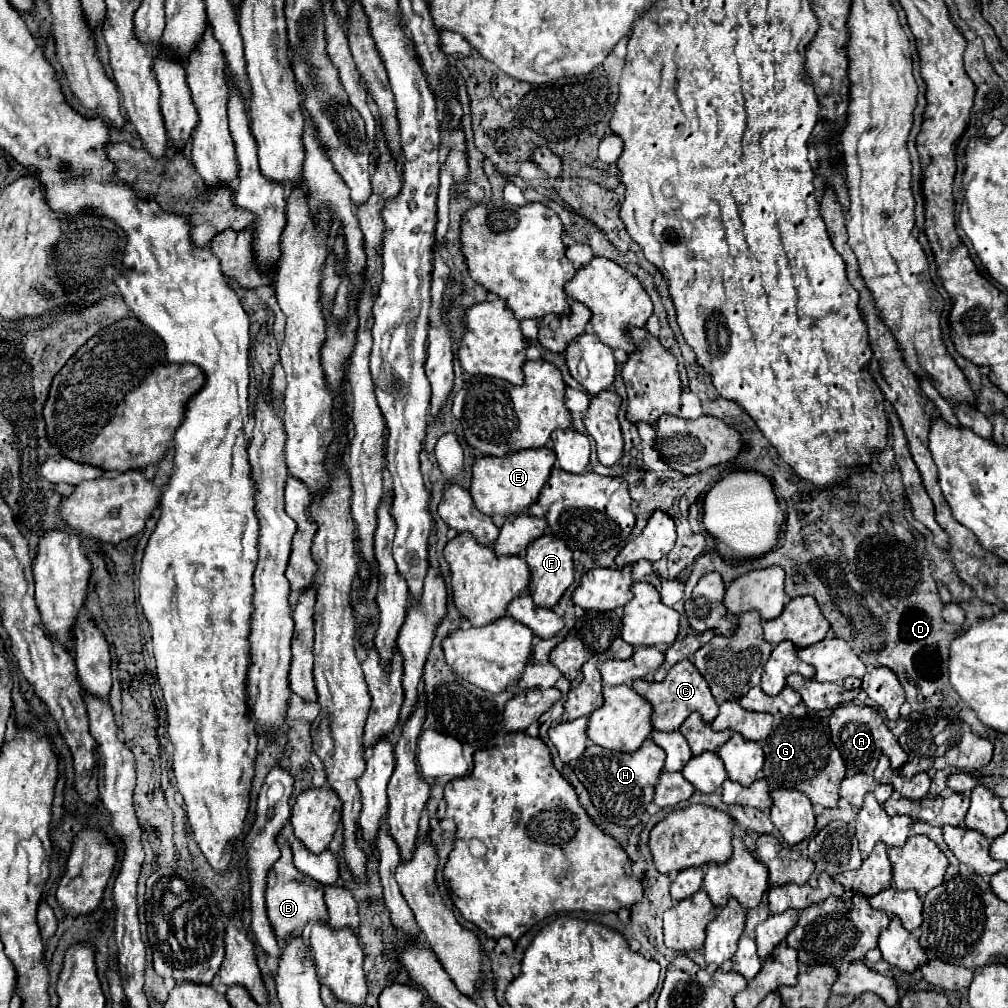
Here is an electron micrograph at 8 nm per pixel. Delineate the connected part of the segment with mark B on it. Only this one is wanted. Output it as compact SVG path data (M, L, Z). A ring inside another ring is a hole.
M278 836L278 846L282 856L274 862L274 866L268 872L268 886L266 886L266 908L268 908L268 920L276 932L276 938L280 942L286 942L292 934L300 932L310 920L314 922L328 922L328 912L324 904L324 886L320 882L314 882L312 878L300 874L296 866L292 864L292 850L290 844Z

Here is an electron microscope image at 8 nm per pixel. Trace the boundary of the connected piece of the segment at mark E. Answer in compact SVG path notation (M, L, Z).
M548 448L520 450L520 454L496 458L480 456L472 464L472 486L470 496L480 512L486 516L512 516L526 512L538 498L542 486L546 484L550 470L556 462L556 454Z

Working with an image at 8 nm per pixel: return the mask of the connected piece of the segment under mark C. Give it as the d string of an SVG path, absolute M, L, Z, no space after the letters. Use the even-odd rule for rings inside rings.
M682 660L678 664L674 664L670 668L670 674L664 678L664 682L648 682L648 680L636 680L632 684L632 688L646 698L652 708L654 708L654 716L652 716L652 726L654 730L664 730L664 732L672 732L678 730L680 724L692 714L692 712L700 712L704 722L712 722L718 714L718 704L714 700L714 696L710 694L710 686L706 684L704 676L696 670L696 666L690 660Z

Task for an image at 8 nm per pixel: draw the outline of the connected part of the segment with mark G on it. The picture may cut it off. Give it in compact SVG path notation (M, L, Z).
M808 712L798 718L794 714L782 718L772 728L772 734L760 742L764 750L764 768L762 778L768 782L770 790L774 788L796 788L804 792L814 806L836 808L838 804L838 786L844 780L846 768L840 752L828 734L828 716L824 712Z

